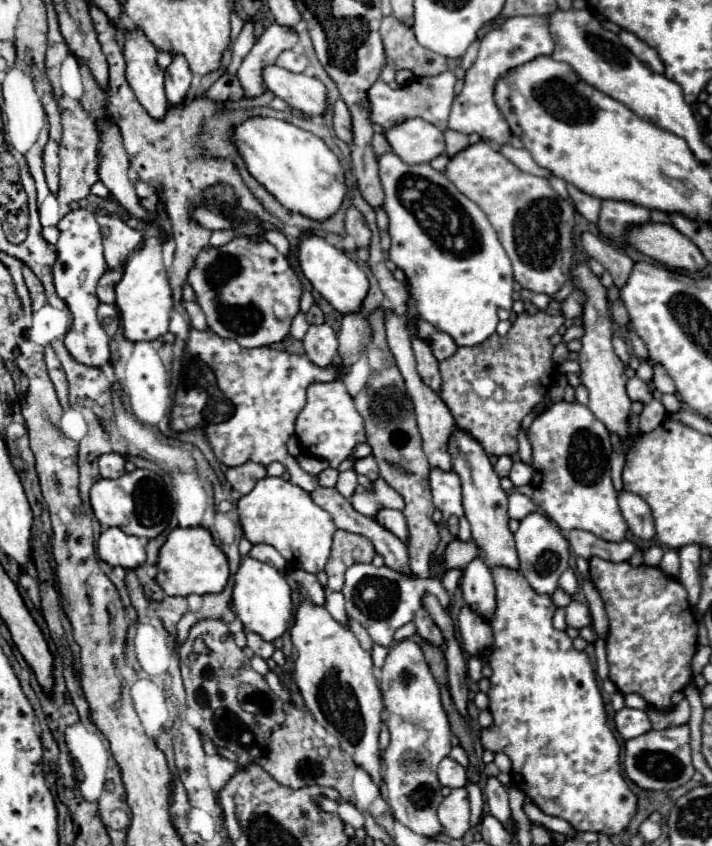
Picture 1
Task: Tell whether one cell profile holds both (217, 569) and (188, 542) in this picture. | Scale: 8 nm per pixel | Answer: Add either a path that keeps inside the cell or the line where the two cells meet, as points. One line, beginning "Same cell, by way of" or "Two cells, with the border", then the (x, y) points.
Same cell, by way of (189, 555)

